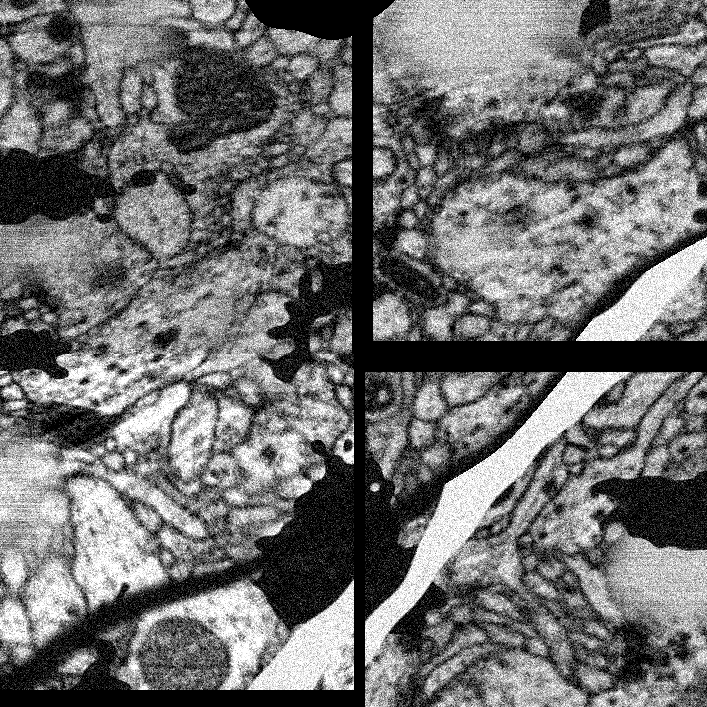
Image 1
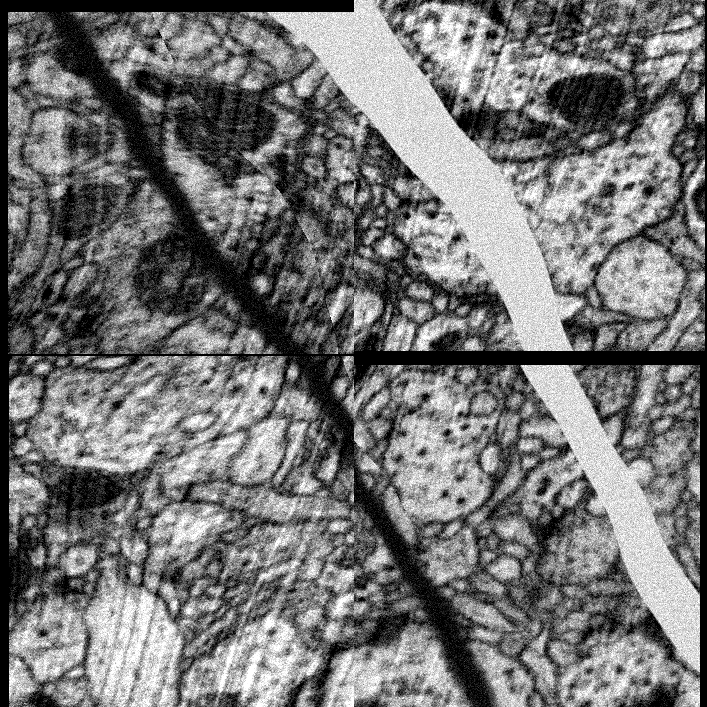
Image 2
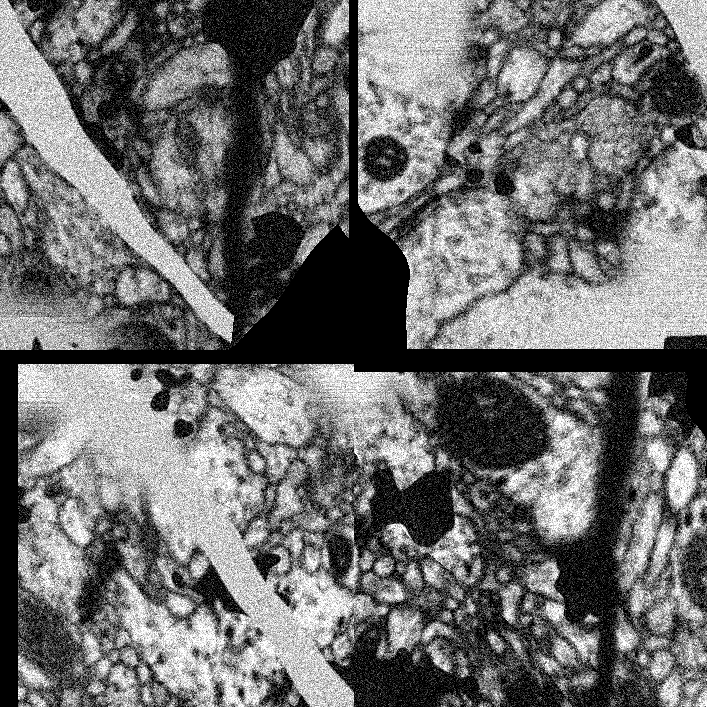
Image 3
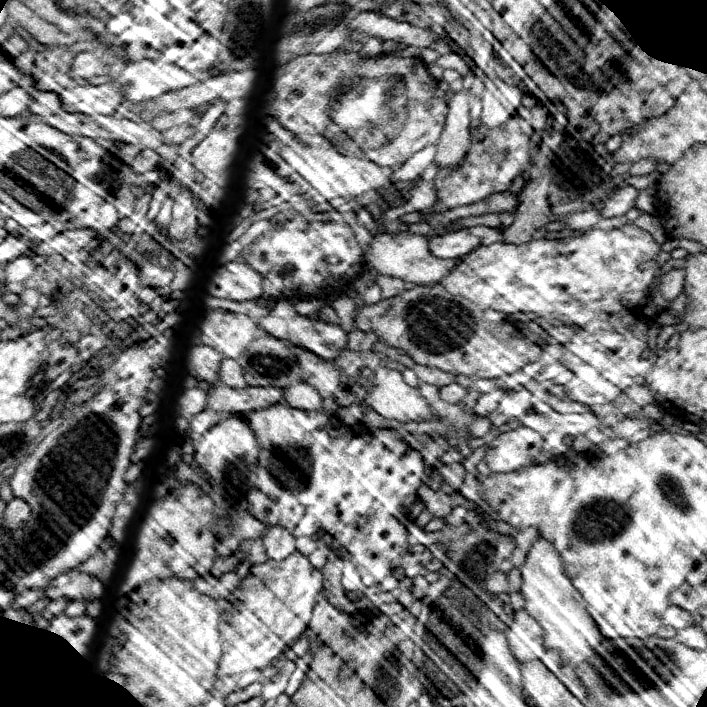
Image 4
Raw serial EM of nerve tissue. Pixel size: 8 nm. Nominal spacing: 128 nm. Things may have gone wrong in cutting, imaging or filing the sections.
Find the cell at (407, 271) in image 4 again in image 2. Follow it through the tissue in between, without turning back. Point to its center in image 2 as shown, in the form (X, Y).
(263, 456)

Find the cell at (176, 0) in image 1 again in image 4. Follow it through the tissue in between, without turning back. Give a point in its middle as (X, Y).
(89, 99)

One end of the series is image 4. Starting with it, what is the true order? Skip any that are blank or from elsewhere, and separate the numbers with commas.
4, 3, 2, 1

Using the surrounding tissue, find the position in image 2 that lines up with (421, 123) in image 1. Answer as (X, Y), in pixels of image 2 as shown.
(376, 151)

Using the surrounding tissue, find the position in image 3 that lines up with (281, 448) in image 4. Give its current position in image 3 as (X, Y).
(327, 590)

